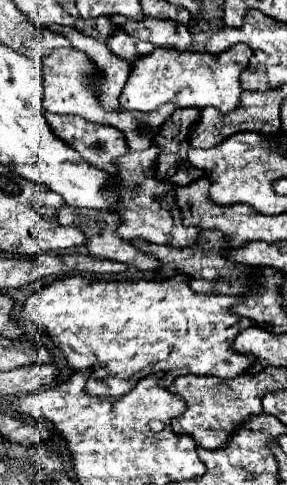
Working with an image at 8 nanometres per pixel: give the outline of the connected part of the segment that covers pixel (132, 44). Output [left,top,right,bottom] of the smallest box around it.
[106,30,154,62]

